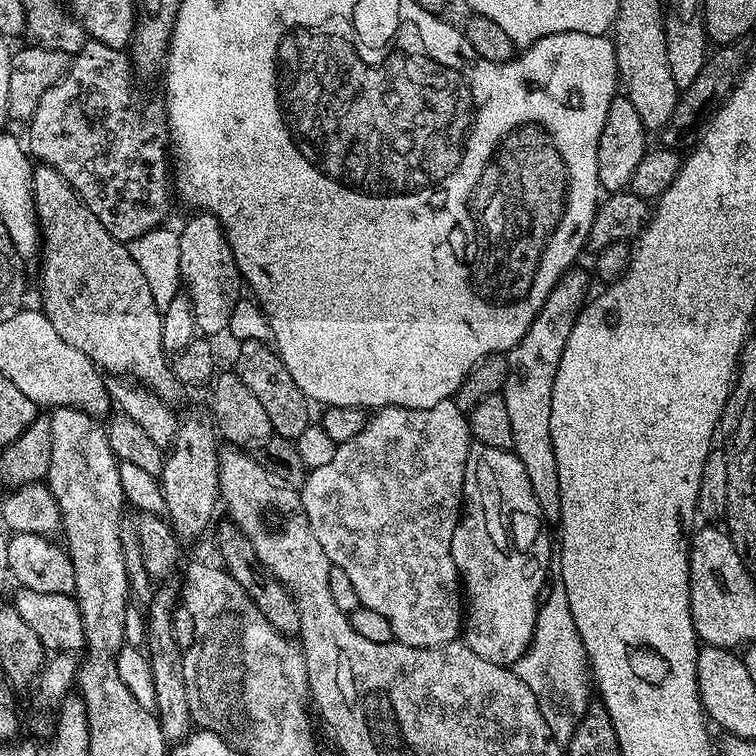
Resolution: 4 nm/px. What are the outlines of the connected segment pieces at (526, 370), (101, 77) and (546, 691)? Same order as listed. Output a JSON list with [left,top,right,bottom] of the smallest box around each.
[[502,275,589,526],[26,40,174,242],[514,562,590,746]]

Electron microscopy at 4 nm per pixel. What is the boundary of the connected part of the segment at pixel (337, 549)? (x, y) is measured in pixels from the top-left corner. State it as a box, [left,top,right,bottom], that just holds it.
[299,402,473,648]

